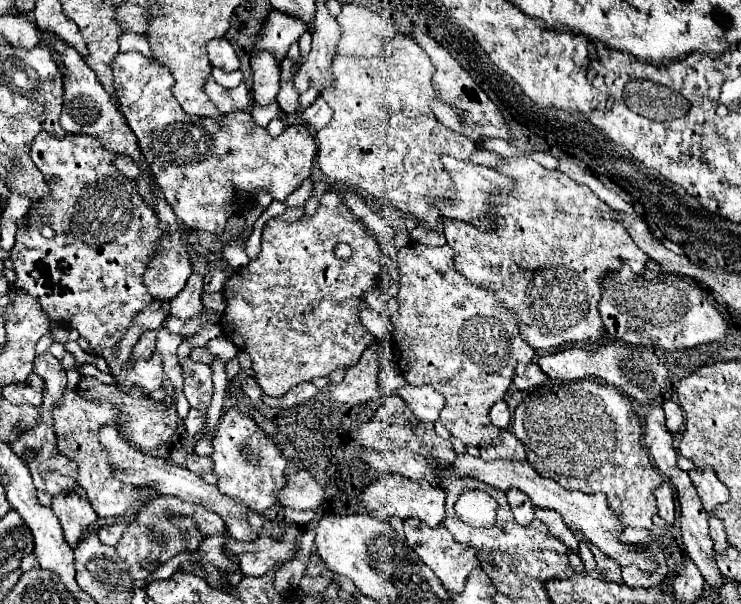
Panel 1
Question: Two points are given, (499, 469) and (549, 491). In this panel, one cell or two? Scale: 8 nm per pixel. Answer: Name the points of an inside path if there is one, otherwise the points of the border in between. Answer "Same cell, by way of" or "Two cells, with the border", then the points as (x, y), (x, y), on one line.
Same cell, by way of (525, 483)

